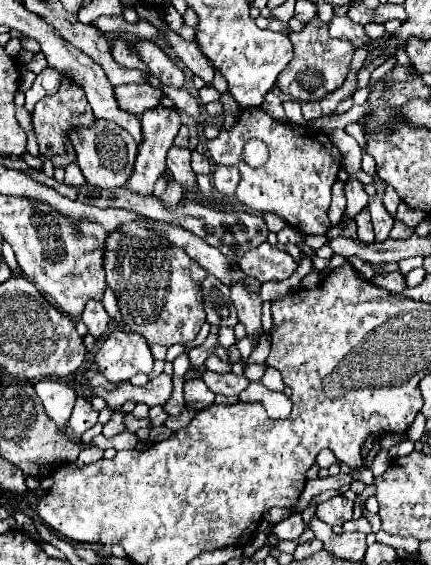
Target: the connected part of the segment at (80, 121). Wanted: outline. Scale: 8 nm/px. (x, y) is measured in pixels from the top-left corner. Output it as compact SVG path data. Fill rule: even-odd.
M63 79L59 91L55 95L51 95L51 97L41 99L35 105L35 111L33 111L33 127L35 127L35 137L37 137L41 155L45 155L49 159L55 157L55 155L63 155L65 153L65 143L63 143L65 133L71 127L91 127L93 121L95 121L95 115L93 115L89 103L85 99L83 89L79 89L71 81Z

